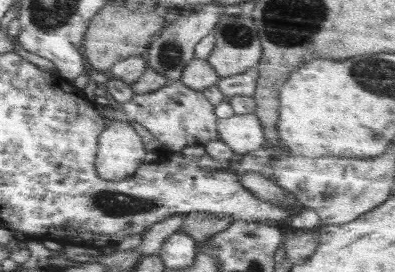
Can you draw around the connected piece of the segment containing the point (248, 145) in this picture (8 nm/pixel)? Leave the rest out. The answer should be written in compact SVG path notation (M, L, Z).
M254 113L218 119L217 132L237 156L262 148L265 143L265 130Z

